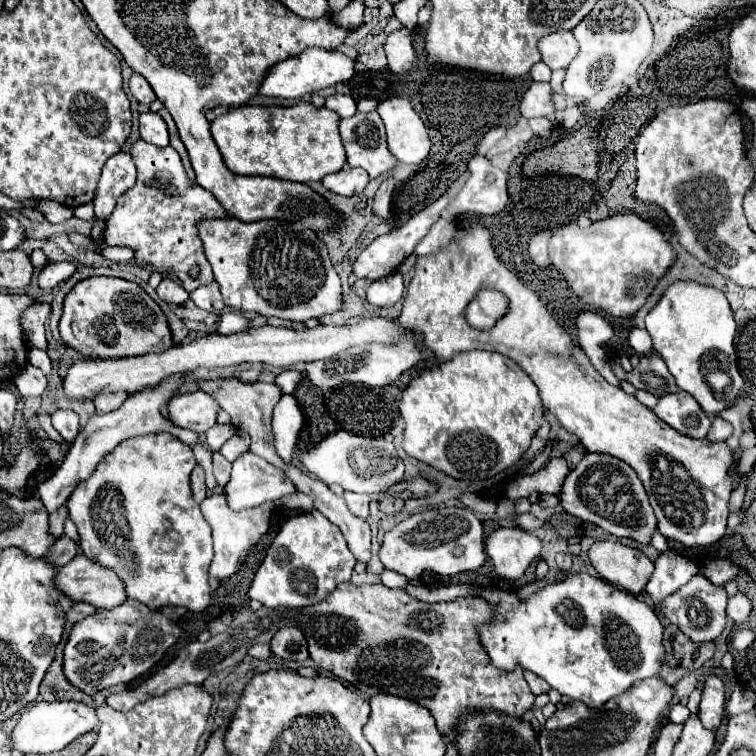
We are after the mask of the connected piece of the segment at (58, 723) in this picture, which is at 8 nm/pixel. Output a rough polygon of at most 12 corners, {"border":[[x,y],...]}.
{"border":[[38,702],[10,734],[22,754],[50,754],[96,730],[80,702]]}

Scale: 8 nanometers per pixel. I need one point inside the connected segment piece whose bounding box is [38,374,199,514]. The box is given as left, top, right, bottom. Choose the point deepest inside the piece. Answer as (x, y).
(140, 414)

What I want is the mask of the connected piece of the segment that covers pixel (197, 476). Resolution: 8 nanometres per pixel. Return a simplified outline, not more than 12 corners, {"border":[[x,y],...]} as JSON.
{"border":[[196,466],[192,472],[194,500],[206,498],[204,470]]}

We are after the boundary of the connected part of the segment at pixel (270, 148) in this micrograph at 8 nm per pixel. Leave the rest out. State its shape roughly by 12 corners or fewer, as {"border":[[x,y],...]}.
{"border":[[238,106],[210,130],[234,174],[308,184],[346,164],[336,112]]}

